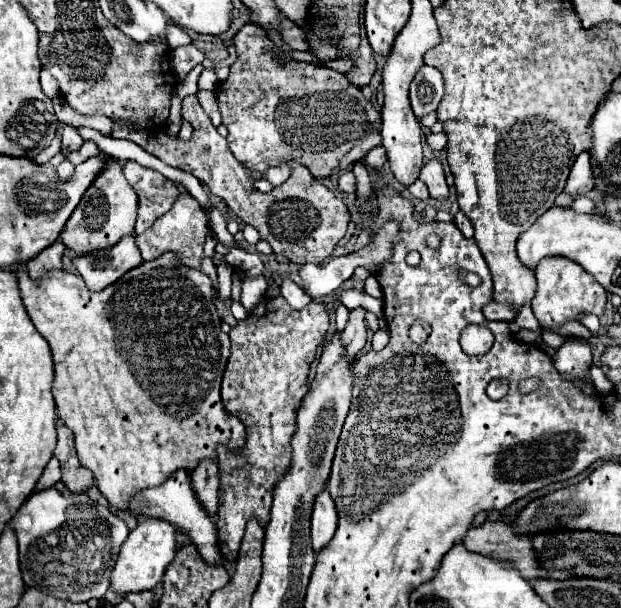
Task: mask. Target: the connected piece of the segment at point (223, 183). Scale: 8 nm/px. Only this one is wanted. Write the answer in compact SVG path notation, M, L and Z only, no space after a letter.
M186 96L182 102L182 116L188 120L194 128L192 140L186 142L180 136L168 136L164 132L148 132L142 128L134 128L132 124L124 124L120 120L112 122L112 136L114 138L124 138L136 142L140 148L144 148L148 154L160 158L164 164L190 172L196 176L200 182L208 186L208 190L222 198L228 208L244 222L250 224L258 230L260 238L266 240L274 254L280 254L288 258L294 264L324 264L336 244L344 238L348 222L350 222L350 212L346 204L324 184L320 184L302 164L298 162L288 162L292 166L292 176L276 186L272 192L262 194L254 188L254 178L250 170L238 162L234 154L228 148L226 138L218 134L214 124L210 122L208 114L202 110L198 98Z

